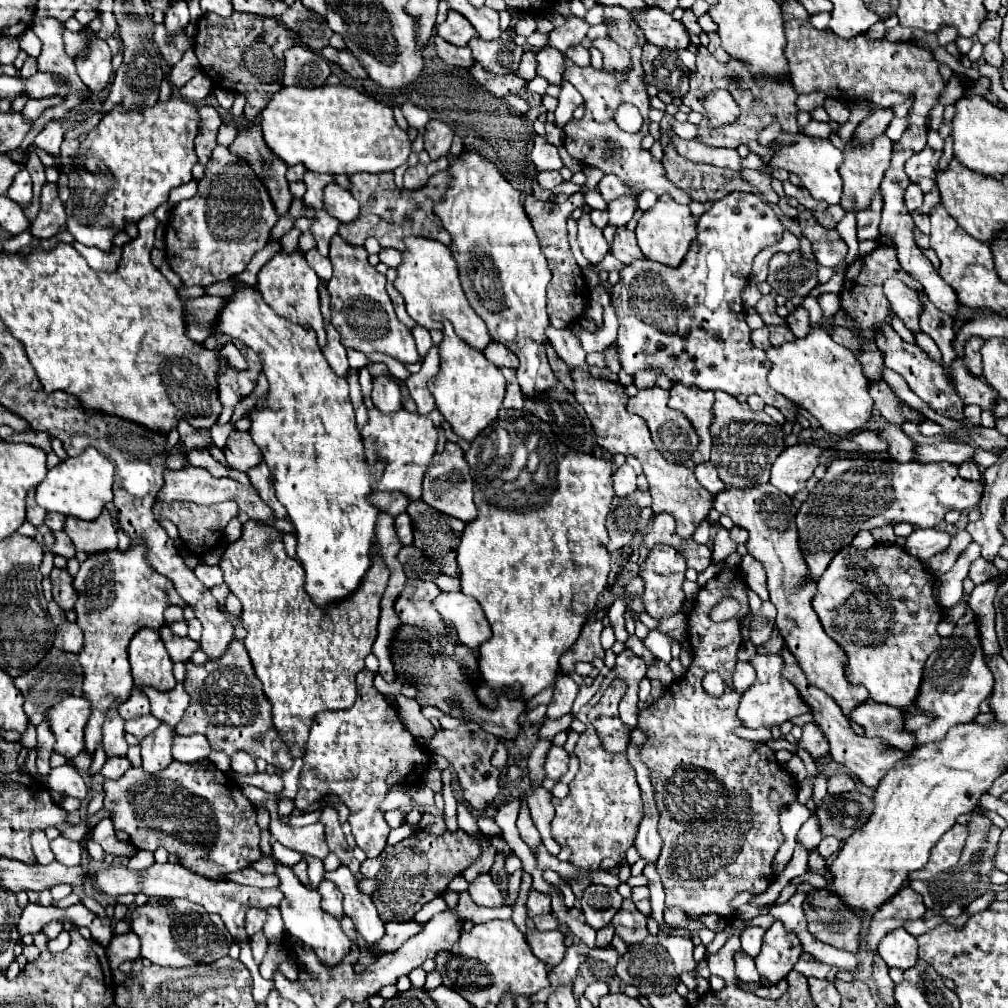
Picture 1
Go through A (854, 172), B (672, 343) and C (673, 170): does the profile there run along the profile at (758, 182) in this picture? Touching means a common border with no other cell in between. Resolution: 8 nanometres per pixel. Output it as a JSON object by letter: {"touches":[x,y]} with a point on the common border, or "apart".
{"A":"apart","B":{"touches":[762,198]},"C":{"touches":[746,180]}}

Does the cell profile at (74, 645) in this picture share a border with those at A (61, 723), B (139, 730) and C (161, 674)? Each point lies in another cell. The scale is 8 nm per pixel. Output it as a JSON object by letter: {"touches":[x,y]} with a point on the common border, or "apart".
{"A":"apart","B":"apart","C":"apart"}

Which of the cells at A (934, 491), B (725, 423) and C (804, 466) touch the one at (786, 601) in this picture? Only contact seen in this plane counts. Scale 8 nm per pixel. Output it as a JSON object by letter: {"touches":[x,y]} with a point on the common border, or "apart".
{"A":{"touches":[801,548]},"B":{"touches":[745,487]},"C":{"touches":[779,490]}}

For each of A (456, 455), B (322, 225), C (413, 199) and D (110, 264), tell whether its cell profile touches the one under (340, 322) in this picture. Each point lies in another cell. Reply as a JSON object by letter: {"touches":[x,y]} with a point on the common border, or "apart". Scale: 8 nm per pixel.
{"A":"apart","B":{"touches":[329,244]},"C":{"touches":[347,241]},"D":"apart"}

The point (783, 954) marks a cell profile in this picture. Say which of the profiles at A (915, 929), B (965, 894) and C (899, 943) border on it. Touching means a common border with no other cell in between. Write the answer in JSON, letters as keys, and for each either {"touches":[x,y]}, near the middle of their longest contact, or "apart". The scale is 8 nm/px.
{"A":"apart","B":"apart","C":"apart"}

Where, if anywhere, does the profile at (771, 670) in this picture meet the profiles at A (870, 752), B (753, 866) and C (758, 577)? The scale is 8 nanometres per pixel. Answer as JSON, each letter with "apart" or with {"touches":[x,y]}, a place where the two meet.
{"A":{"touches":[793,683]},"B":{"touches":[737,713]},"C":"apart"}

